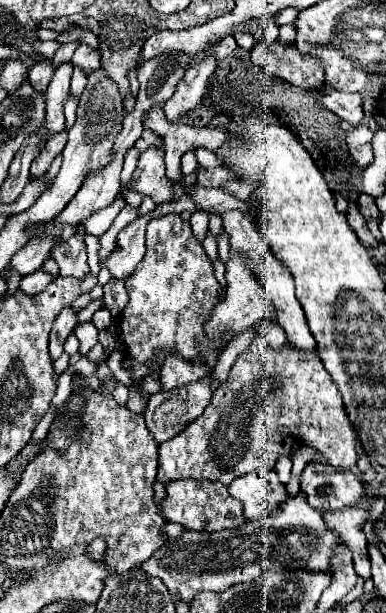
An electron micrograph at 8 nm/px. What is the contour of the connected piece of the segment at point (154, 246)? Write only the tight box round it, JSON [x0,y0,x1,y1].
[120,214,222,380]

